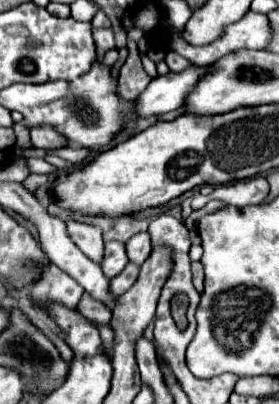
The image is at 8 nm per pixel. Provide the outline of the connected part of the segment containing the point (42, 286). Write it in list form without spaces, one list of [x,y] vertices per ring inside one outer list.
[[[49,263],[33,287],[27,289],[31,301],[61,301],[71,309],[77,307],[79,295],[83,295],[83,287],[53,263]]]

